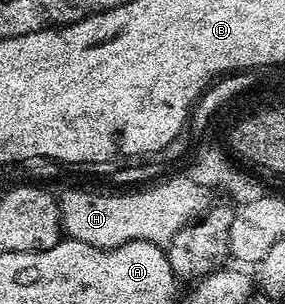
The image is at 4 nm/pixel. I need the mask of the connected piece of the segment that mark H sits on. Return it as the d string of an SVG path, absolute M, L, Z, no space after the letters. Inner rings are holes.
M176 180L175 183L159 188L159 191L122 199L83 196L82 193L76 193L67 195L64 211L71 232L82 236L81 242L86 244L98 248L116 248L134 240L147 240L151 244L163 246L174 238L179 228L195 220L191 214L194 209L204 211L207 200L200 195L203 190L195 188L185 180Z

